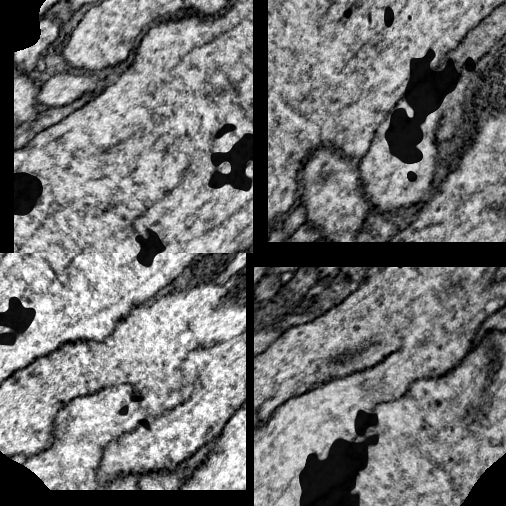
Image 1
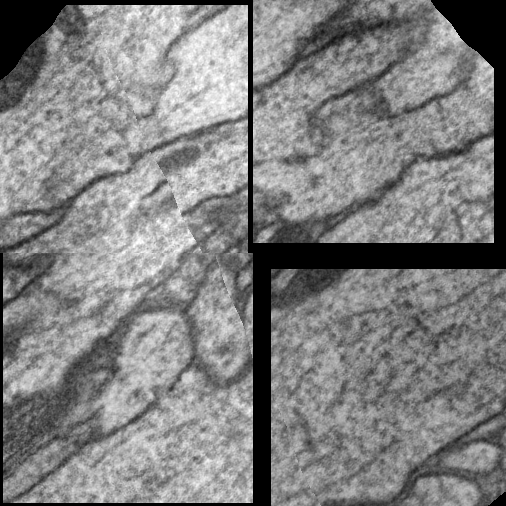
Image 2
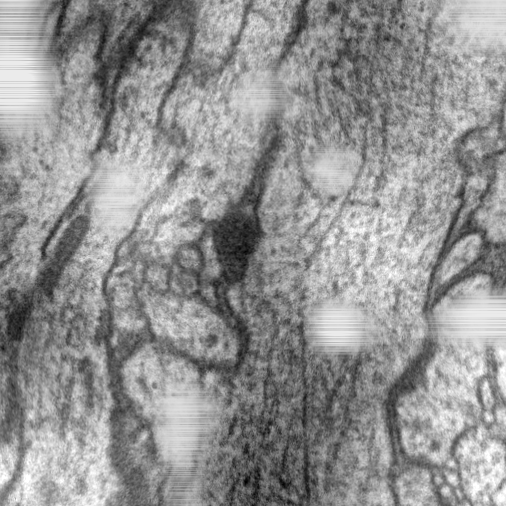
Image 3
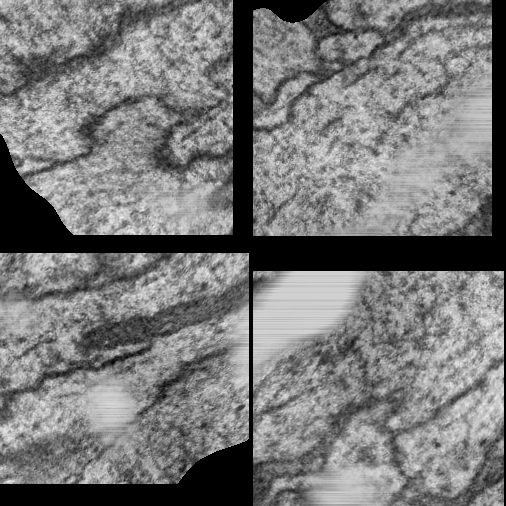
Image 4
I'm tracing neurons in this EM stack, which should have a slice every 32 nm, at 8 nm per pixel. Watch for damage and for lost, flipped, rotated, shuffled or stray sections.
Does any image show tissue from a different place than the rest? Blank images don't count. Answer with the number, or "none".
none

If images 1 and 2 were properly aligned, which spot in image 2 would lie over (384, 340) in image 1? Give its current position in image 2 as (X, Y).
(158, 205)

